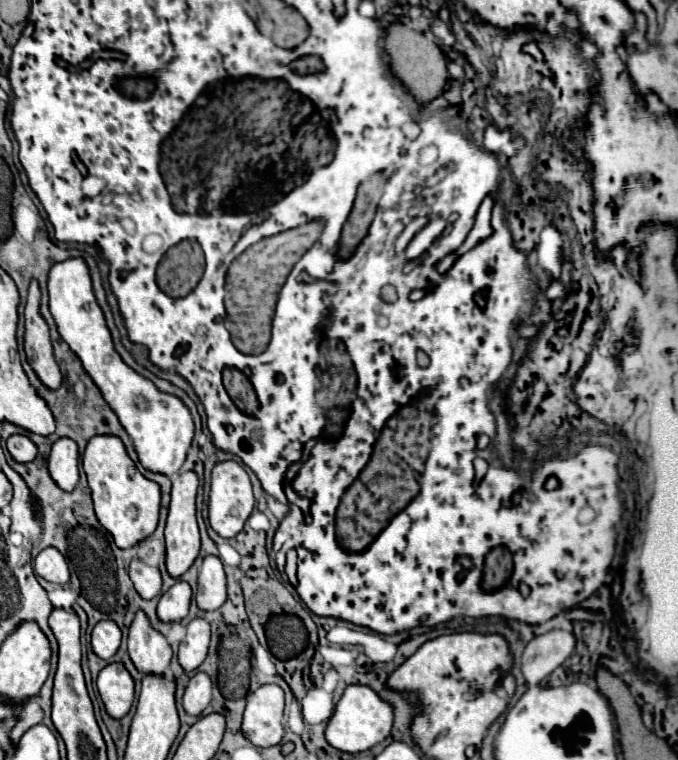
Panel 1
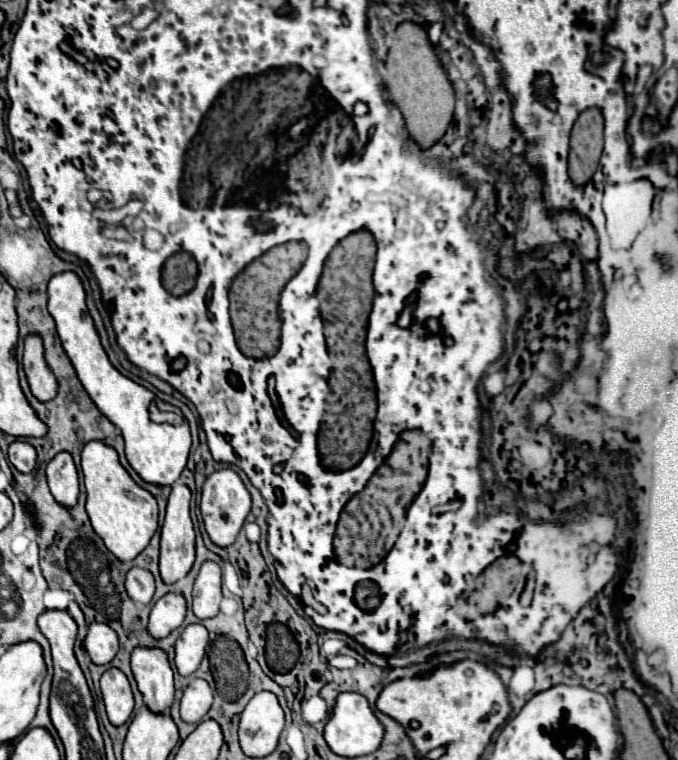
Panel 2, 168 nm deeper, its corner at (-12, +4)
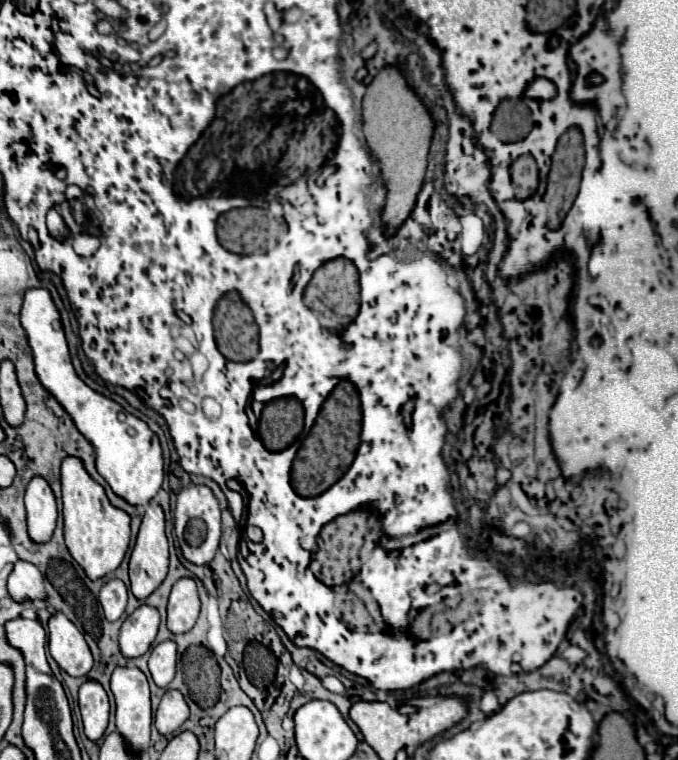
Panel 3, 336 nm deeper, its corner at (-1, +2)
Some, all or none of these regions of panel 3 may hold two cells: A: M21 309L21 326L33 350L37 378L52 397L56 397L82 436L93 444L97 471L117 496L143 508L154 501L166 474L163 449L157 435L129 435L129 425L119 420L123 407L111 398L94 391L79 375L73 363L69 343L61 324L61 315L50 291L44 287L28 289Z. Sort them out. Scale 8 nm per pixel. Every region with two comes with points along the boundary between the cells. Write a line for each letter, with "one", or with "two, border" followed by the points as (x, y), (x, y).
A: one

